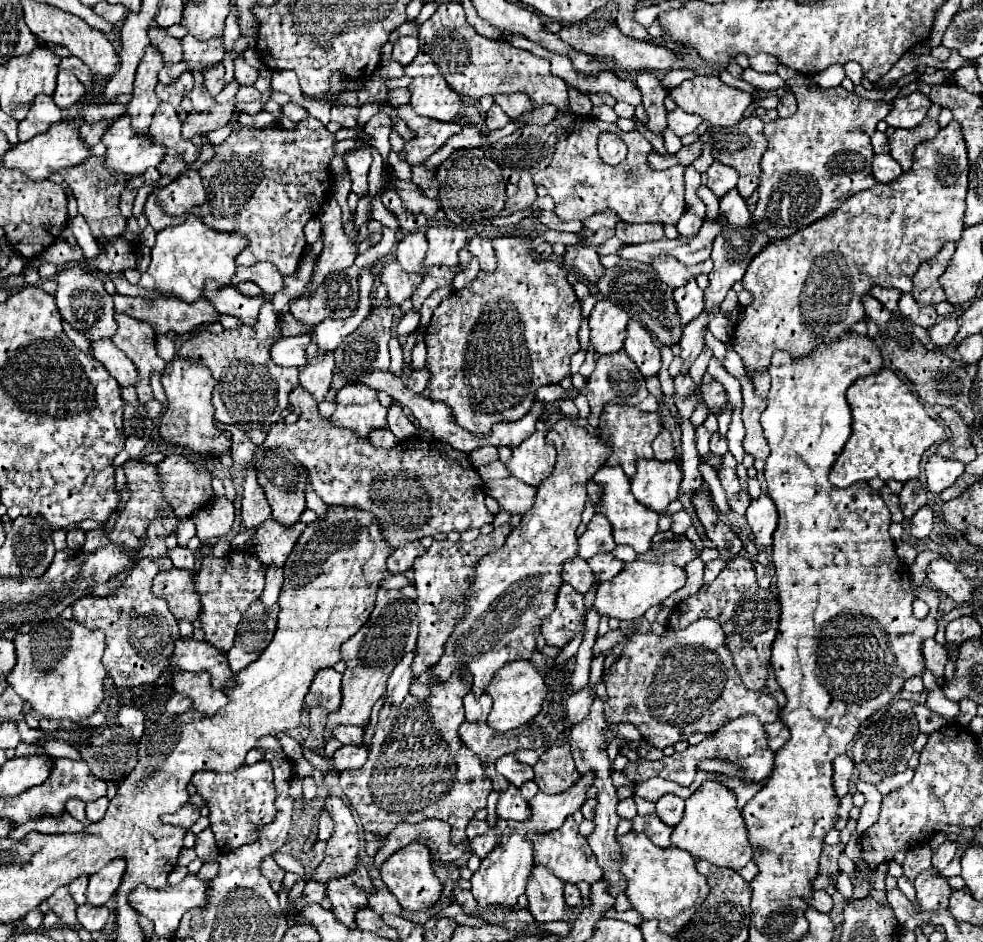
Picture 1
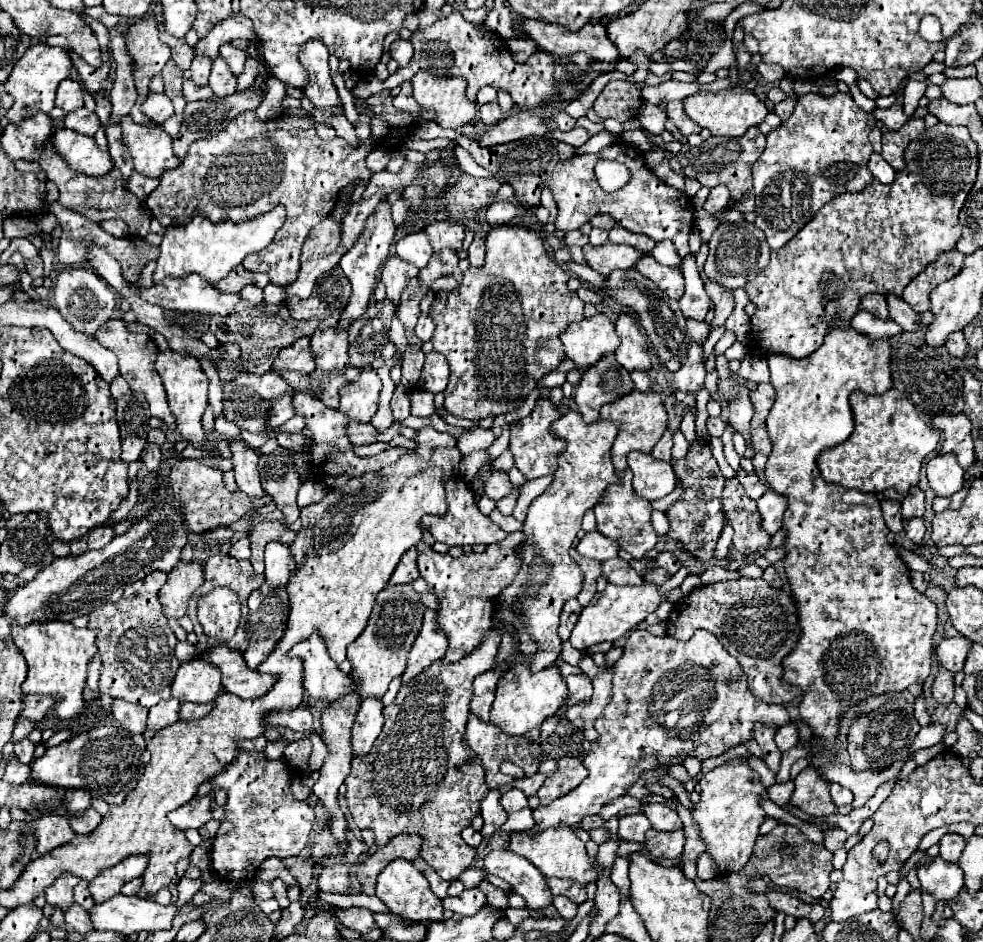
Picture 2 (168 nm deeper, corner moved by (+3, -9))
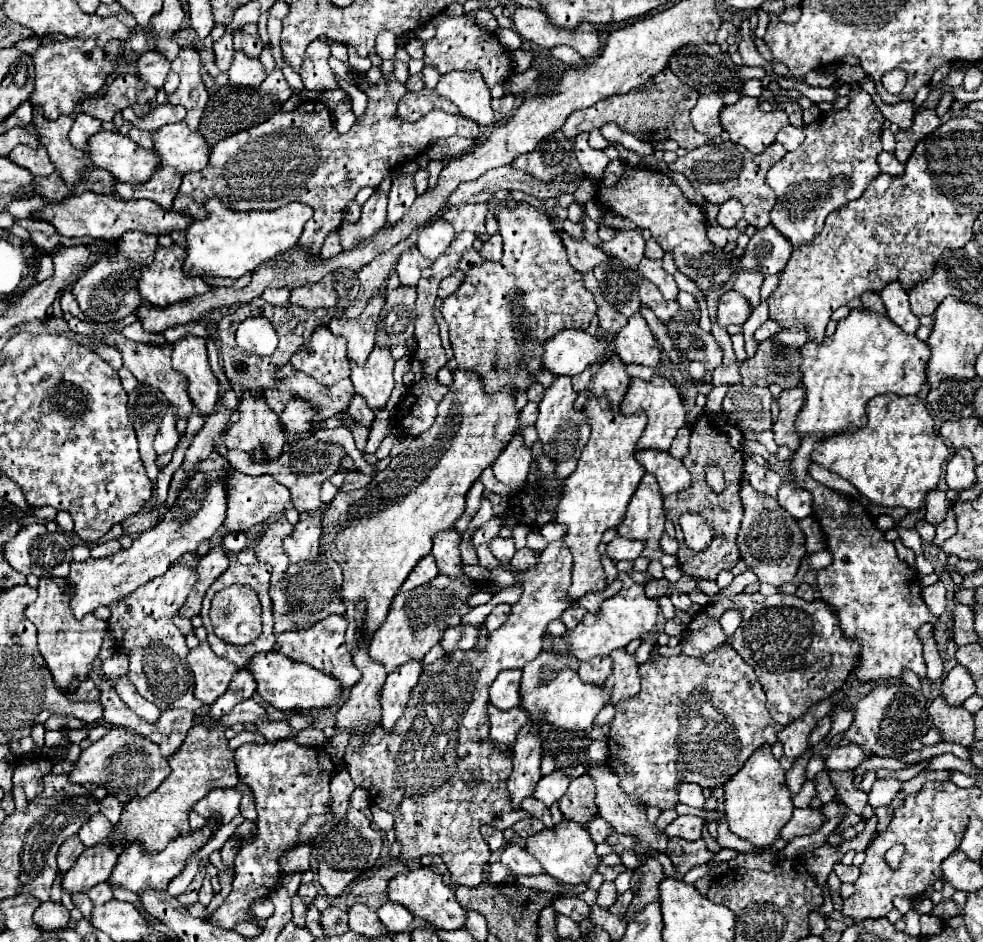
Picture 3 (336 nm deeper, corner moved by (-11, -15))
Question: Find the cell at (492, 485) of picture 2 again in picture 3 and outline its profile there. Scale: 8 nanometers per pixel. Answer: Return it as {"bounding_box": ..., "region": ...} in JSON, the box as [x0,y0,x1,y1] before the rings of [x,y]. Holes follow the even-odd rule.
{"bounding_box":[492,436,532,496],"region":[[[516,436],[494,462],[494,466],[492,466],[494,476],[498,478],[498,482],[502,482],[510,488],[512,496],[516,496],[516,492],[522,492],[522,488],[526,484],[530,460],[532,460],[530,448],[526,448],[522,444],[522,436]]]}

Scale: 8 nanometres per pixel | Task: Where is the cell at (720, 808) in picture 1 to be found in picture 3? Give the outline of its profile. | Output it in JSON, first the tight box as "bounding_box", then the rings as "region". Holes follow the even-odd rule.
{"bounding_box":[724,746,792,854],"region":[[[760,746],[728,782],[724,790],[724,812],[730,832],[756,846],[756,854],[762,854],[780,838],[780,828],[792,818],[792,796],[784,786],[784,770],[772,756],[770,746]]]}

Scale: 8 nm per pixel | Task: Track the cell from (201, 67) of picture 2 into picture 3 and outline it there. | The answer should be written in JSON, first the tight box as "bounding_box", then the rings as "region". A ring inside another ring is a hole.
{"bounding_box":[214,34,234,72],"region":[[[224,34],[218,42],[214,42],[214,56],[216,56],[216,66],[220,72],[228,72],[232,58],[234,58],[234,48],[232,48],[232,36]]]}

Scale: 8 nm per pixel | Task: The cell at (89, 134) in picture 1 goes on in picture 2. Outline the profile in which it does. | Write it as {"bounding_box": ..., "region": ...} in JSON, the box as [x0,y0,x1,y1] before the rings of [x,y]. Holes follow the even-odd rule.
{"bounding_box":[110,36,138,124],"region":[[[114,36],[110,42],[112,58],[116,62],[116,78],[114,78],[114,88],[110,92],[110,102],[112,102],[112,122],[118,124],[124,116],[128,116],[130,108],[136,102],[138,92],[134,90],[134,72],[132,72],[132,58],[126,52],[126,44],[122,36]]]}

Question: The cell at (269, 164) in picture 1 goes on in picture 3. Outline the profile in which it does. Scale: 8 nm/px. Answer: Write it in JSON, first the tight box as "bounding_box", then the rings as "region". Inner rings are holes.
{"bounding_box":[172,76,480,258],"region":[[[358,76],[360,88],[368,94],[368,108],[346,134],[338,134],[328,108],[322,102],[302,102],[292,112],[276,112],[264,124],[252,126],[236,136],[220,140],[212,152],[208,166],[200,172],[182,176],[182,186],[174,198],[172,210],[186,212],[198,198],[220,198],[226,208],[236,212],[248,210],[276,210],[290,202],[308,204],[314,210],[310,226],[304,228],[296,248],[308,250],[310,258],[320,256],[320,248],[328,234],[342,224],[342,214],[348,202],[354,200],[360,188],[378,184],[398,164],[406,164],[422,154],[430,142],[448,136],[478,138],[480,128],[476,122],[432,110],[418,122],[404,122],[396,116],[396,104],[406,94],[406,86],[394,76],[370,86],[366,76]]]}

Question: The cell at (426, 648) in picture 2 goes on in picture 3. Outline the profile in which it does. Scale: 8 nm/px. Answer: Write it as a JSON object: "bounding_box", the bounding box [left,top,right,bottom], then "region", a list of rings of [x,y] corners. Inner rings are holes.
{"bounding_box":[438,624,478,656],"region":[[[464,624],[448,628],[438,644],[444,648],[446,656],[450,656],[454,650],[472,650],[476,644],[476,628],[478,626],[464,626]]]}

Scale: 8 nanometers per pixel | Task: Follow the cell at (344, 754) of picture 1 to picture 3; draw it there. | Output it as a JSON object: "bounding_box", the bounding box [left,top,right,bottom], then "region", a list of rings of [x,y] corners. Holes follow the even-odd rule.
{"bounding_box":[382,660,422,732],"region":[[[412,660],[412,664],[404,664],[404,668],[398,668],[398,672],[392,672],[382,688],[382,728],[390,732],[396,722],[404,714],[404,706],[410,698],[410,690],[416,686],[418,676],[422,668],[420,662]]]}

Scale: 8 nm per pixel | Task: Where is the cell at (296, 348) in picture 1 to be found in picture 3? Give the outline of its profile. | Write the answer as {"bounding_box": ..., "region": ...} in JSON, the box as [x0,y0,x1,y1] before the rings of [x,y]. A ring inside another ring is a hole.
{"bounding_box":[290,326,350,384],"region":[[[318,326],[304,348],[292,354],[290,364],[320,384],[336,384],[350,376],[350,362],[346,358],[344,342],[328,332],[326,326]]]}

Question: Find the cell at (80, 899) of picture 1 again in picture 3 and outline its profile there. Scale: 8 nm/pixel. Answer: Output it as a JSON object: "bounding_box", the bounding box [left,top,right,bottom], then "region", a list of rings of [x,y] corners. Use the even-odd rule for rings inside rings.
{"bounding_box":[88,882,112,906],"region":[[[104,882],[104,884],[98,884],[96,888],[92,888],[92,890],[88,892],[88,896],[90,896],[90,900],[92,900],[94,906],[102,906],[102,904],[106,904],[108,900],[112,900],[112,888],[110,888],[108,882]]]}

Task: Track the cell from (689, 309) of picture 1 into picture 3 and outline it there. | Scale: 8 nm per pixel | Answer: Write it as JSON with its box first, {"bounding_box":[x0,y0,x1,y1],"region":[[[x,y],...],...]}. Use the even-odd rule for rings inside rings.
{"bounding_box":[716,290,752,328],"region":[[[730,290],[718,300],[716,324],[724,326],[724,328],[730,324],[744,324],[746,318],[750,316],[750,312],[752,310],[748,308],[748,302],[744,300],[744,296]]]}

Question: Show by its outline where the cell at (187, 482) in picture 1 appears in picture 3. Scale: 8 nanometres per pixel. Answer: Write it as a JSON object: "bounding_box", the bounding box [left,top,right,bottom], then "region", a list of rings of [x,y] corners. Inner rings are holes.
{"bounding_box":[224,470,290,532],"region":[[[234,470],[224,476],[224,488],[226,488],[226,502],[228,512],[224,520],[224,530],[228,532],[246,532],[252,526],[266,522],[268,518],[280,516],[284,510],[284,504],[290,502],[290,492],[286,486],[280,486],[272,480],[272,476],[246,476],[240,470]]]}

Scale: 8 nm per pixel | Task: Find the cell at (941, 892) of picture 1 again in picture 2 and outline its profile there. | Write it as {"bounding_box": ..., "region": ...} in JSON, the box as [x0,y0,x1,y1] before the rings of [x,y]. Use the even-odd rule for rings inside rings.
{"bounding_box":[918,856,964,900],"region":[[[940,856],[920,866],[918,878],[922,882],[922,890],[930,892],[936,900],[952,900],[958,896],[960,888],[964,886],[962,868],[946,862]]]}

